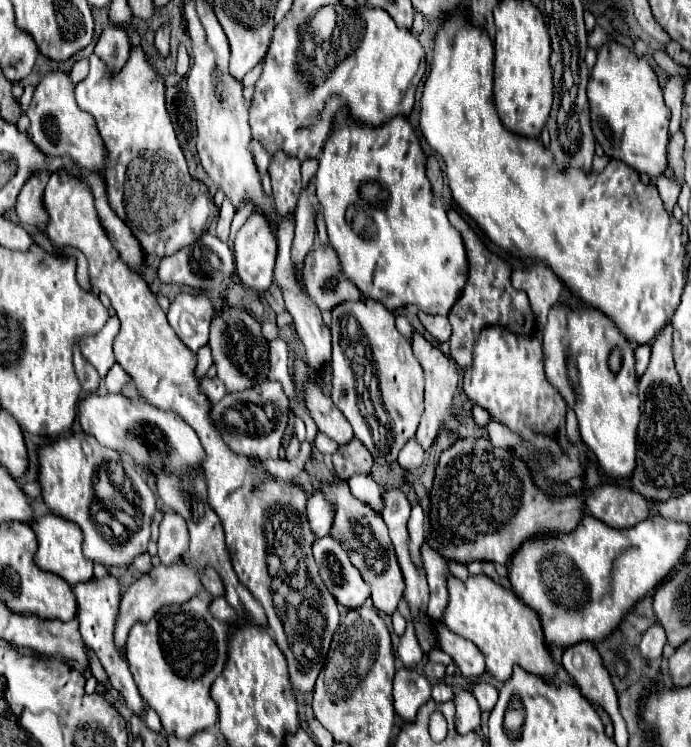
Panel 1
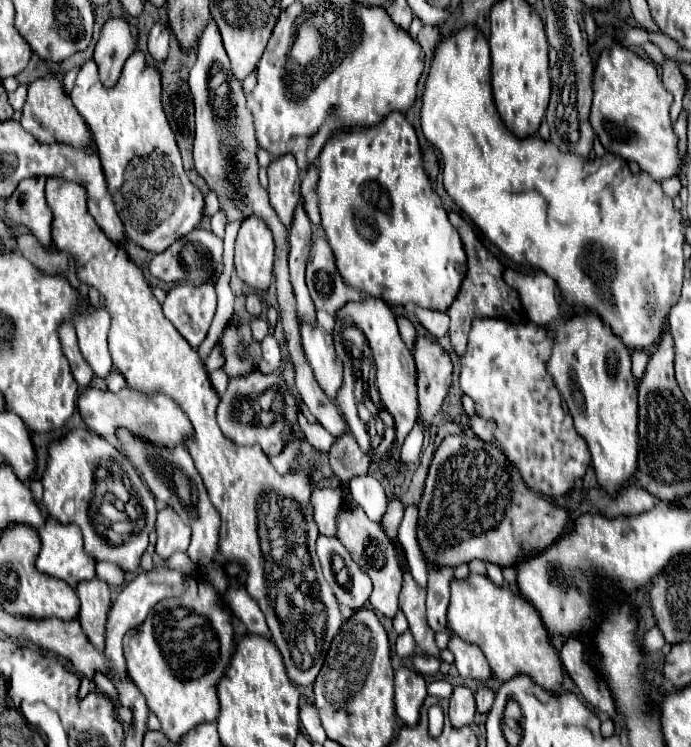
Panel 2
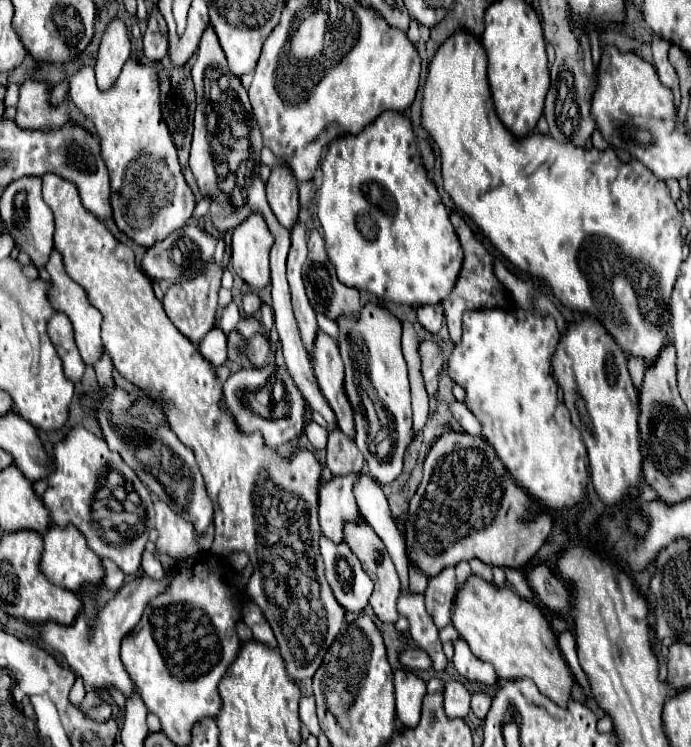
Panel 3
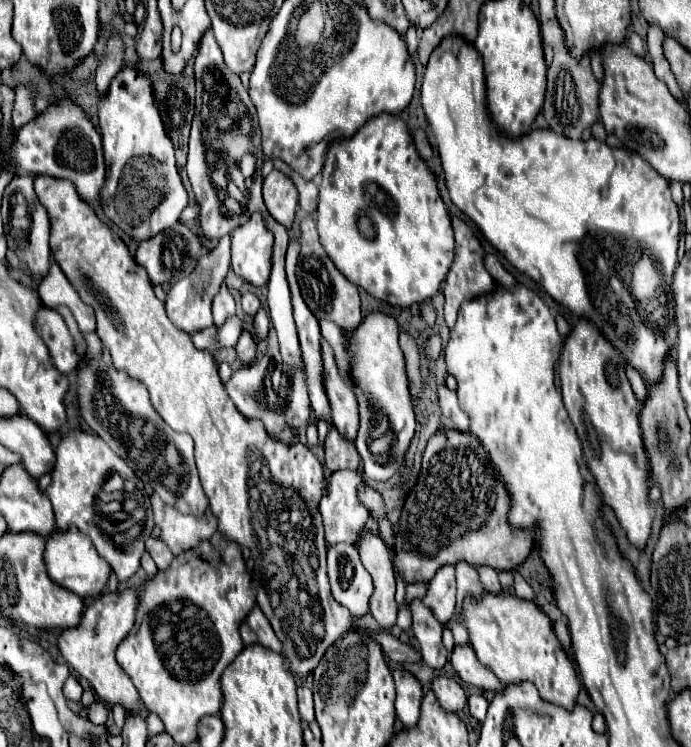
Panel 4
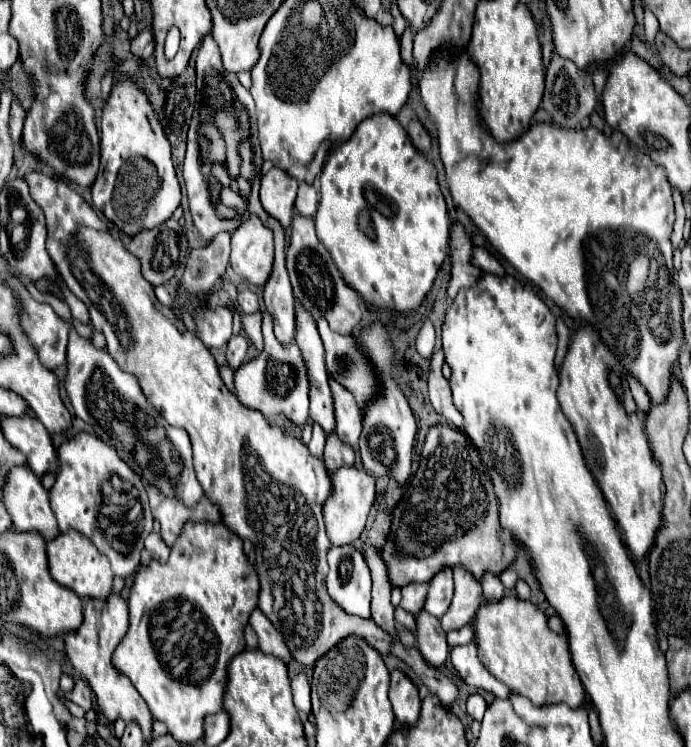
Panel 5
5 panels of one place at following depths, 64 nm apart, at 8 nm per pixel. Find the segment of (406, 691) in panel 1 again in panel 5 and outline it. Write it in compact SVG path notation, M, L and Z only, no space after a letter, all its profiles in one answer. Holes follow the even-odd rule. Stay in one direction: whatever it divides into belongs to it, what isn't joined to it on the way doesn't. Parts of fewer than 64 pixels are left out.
M400 670L390 672L390 690L388 698L394 708L394 716L402 724L414 724L420 716L420 698L418 688L412 684L412 680L402 674Z

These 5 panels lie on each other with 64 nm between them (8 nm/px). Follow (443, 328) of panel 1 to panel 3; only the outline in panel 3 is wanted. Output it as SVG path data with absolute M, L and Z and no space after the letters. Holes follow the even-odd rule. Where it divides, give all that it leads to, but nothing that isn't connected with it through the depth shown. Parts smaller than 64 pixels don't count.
M426 304L418 308L418 322L432 334L438 334L442 328L444 316L442 316L442 306L440 304Z

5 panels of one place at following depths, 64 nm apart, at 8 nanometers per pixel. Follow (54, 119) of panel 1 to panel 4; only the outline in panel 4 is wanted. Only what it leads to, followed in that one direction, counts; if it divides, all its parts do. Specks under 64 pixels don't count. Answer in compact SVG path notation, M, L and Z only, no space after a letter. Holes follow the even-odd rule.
M16 86L16 100L14 100L14 112L12 112L12 128L18 130L24 124L28 124L36 116L34 110L34 96L28 86Z

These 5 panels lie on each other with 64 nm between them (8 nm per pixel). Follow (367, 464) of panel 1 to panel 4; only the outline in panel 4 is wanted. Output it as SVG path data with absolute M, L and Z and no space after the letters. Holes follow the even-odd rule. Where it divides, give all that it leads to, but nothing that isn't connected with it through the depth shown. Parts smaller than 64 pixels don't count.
M332 426L328 436L326 436L326 442L324 442L324 452L326 452L326 466L336 472L336 470L342 470L342 468L348 468L348 470L358 470L360 466L360 456L356 452L356 446L348 440L344 440L336 428Z

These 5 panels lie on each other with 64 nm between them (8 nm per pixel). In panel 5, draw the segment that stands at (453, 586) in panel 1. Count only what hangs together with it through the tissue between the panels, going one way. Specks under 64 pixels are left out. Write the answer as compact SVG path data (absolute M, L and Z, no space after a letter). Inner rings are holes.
M514 596L484 602L474 616L474 626L482 664L512 692L530 698L534 706L558 702L566 702L570 708L584 706L584 686L570 662L568 640L548 628L544 612L532 602Z

